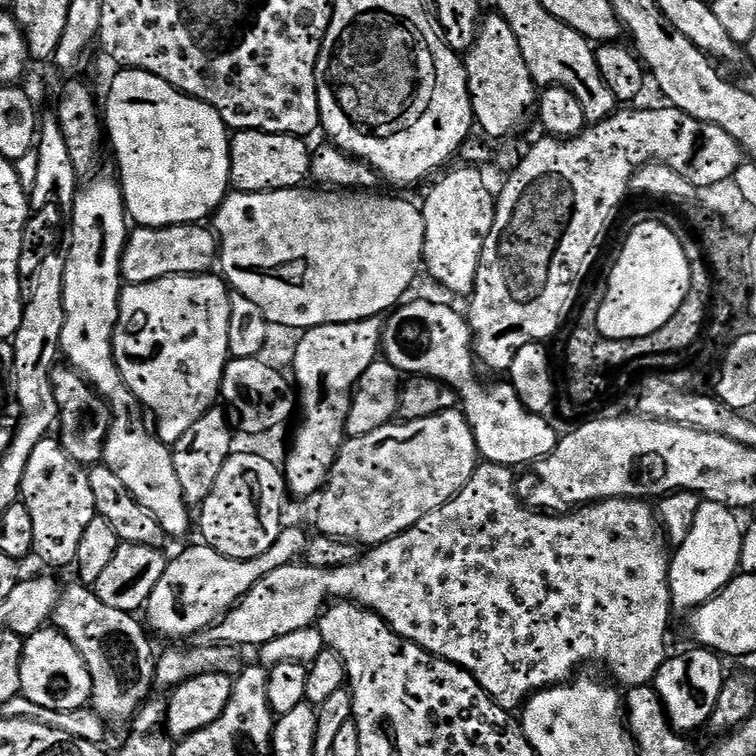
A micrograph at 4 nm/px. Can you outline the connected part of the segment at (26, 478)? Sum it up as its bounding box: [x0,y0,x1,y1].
[20,439,98,568]

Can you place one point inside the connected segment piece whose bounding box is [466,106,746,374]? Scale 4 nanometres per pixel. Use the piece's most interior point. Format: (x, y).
(554, 208)

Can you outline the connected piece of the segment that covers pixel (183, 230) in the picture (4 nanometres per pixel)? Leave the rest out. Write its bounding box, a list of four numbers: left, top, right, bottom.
[120,224,219,284]

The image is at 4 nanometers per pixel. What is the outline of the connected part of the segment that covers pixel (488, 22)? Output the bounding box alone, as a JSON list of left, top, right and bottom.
[463,14,538,141]

